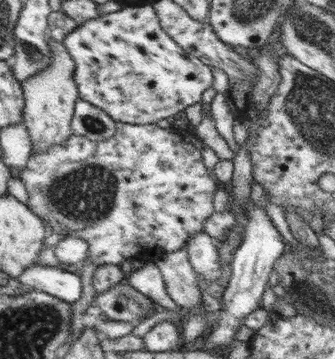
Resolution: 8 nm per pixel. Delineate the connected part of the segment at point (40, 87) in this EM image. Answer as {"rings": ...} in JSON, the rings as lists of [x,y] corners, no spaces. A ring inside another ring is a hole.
{"rings":[[[47,36],[50,51],[52,51],[52,64],[30,76],[28,80],[21,83],[24,93],[24,124],[33,150],[48,150],[50,146],[62,146],[72,134],[76,134],[70,122],[74,114],[76,101],[81,98],[77,84],[74,80],[75,64],[70,58],[68,50],[60,42],[55,42],[50,36]]]}

